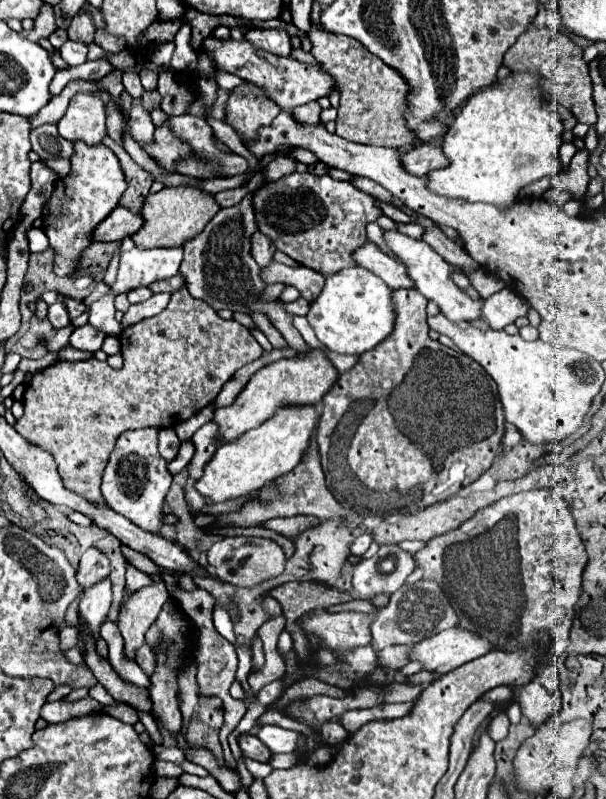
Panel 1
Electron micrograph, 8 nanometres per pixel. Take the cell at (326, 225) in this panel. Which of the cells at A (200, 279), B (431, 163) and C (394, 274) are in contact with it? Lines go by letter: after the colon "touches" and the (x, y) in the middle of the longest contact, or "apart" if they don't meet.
A: touches (253, 211)
B: apart
C: touches (355, 249)

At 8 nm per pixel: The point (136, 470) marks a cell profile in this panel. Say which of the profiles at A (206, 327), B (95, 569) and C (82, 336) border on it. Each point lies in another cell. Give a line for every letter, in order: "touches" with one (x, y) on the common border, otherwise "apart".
A: touches (111, 453)
B: apart
C: apart

